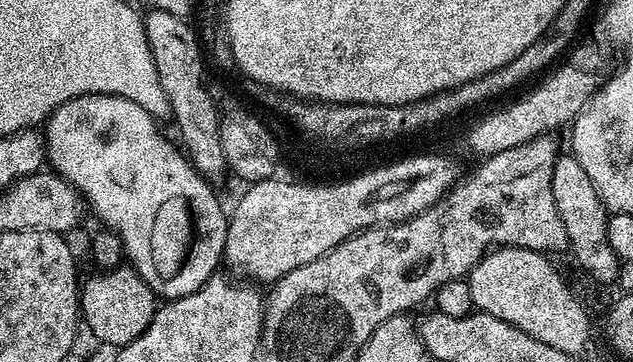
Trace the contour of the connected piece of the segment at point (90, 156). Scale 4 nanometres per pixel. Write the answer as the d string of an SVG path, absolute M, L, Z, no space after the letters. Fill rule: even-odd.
M115 94L76 96L76 100L68 100L64 104L57 106L51 112L49 118L46 119L44 123L44 158L53 173L65 178L67 182L70 182L78 189L79 194L88 203L89 209L91 206L94 209L95 216L102 221L101 225L105 229L113 230L117 234L122 242L122 253L125 261L154 289L155 295L162 300L173 300L196 292L219 269L226 252L226 223L228 221L228 214L227 211L222 211L222 202L214 195L215 187L191 166L189 158L177 145L174 147L162 135L162 130L157 125L161 126L156 121L154 115L147 112L144 108L140 108L140 104L135 104L133 100L128 100L124 96L116 96Z

